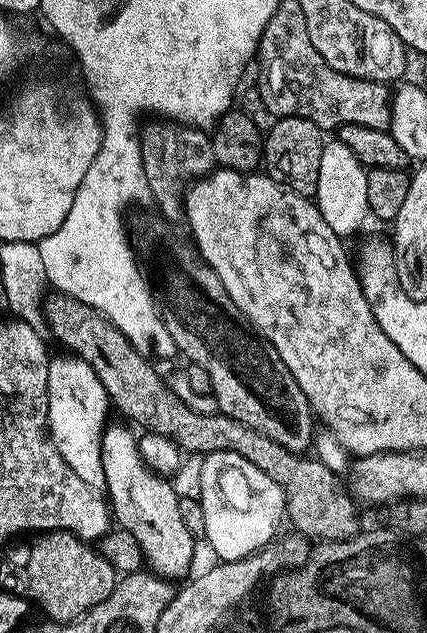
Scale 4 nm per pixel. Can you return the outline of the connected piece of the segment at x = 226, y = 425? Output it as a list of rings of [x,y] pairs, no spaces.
[[[53,294],[44,301],[43,318],[48,324],[53,336],[66,344],[66,349],[72,350],[81,359],[86,360],[99,374],[99,378],[109,389],[109,395],[141,428],[158,432],[160,435],[169,436],[185,454],[204,454],[207,452],[234,452],[243,458],[247,458],[254,466],[259,466],[263,473],[272,481],[282,487],[285,495],[285,515],[288,523],[293,523],[305,536],[319,536],[327,540],[349,540],[357,532],[361,520],[357,517],[358,501],[347,491],[346,485],[340,484],[338,473],[332,472],[322,460],[318,460],[309,454],[298,454],[279,446],[279,442],[271,442],[267,434],[239,422],[235,418],[224,414],[196,413],[189,409],[172,391],[161,381],[161,376],[156,372],[154,365],[146,357],[141,355],[135,346],[120,332],[107,317],[93,310],[87,305],[81,308],[83,302],[74,300],[72,296]]]

